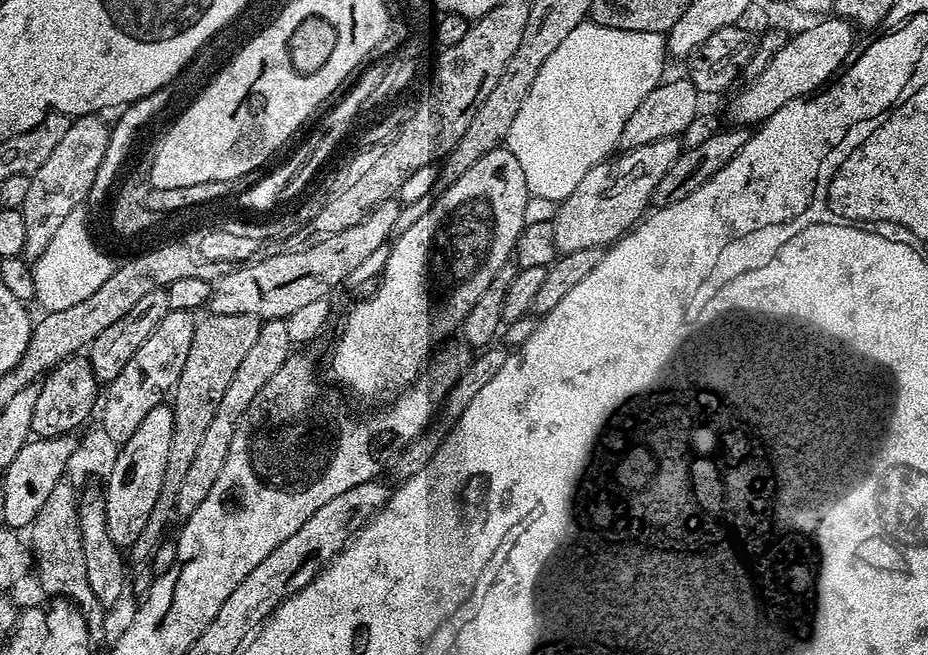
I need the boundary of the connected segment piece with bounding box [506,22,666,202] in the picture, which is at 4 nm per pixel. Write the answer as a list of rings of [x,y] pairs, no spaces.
[[[591,22],[580,23],[570,31],[538,70],[506,139],[506,147],[518,158],[522,174],[526,174],[531,195],[564,201],[590,170],[617,151],[626,118],[630,118],[630,114],[638,110],[638,102],[665,79],[664,56],[666,40],[658,32],[614,30]]]

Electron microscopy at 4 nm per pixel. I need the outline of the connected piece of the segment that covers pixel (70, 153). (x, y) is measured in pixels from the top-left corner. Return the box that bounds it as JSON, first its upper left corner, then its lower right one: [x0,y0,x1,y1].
[22,114,112,262]

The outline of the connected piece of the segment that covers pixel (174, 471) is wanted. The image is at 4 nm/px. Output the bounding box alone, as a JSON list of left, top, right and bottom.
[128,315,261,564]

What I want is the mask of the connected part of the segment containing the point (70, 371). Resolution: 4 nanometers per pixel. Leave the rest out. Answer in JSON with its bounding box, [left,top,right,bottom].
[32,355,101,440]

